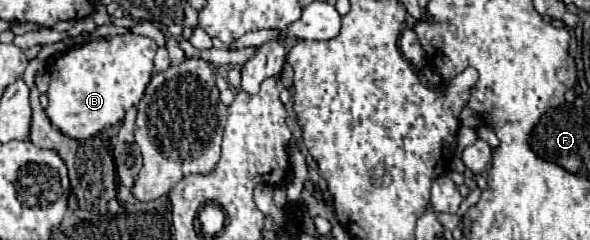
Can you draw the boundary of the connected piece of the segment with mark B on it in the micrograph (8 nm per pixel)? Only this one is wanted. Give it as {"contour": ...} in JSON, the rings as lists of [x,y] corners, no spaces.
{"contour":[[[125,34],[109,40],[93,40],[59,54],[49,68],[47,118],[61,134],[73,140],[89,140],[103,128],[115,126],[123,120],[125,112],[141,100],[153,74],[155,52],[155,40]]]}

